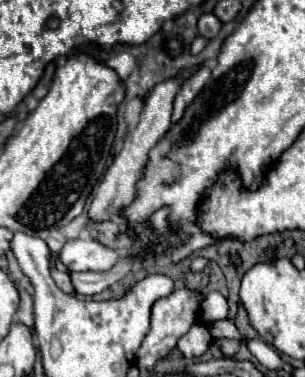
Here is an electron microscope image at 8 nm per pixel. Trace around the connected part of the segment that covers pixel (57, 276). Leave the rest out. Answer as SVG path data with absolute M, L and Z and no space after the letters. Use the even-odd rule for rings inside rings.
M53 269L53 271L51 271L51 277L53 277L53 279L55 279L55 283L59 285L59 289L63 289L65 293L75 293L69 273L63 273L63 271L57 271L57 269Z

